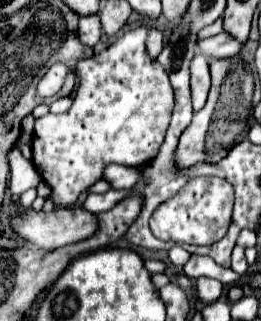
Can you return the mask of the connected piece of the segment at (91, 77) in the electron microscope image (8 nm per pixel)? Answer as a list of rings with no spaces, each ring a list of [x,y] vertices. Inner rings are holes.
[[[138,25],[120,35],[102,53],[78,61],[80,85],[70,111],[36,119],[32,161],[52,189],[48,199],[54,205],[74,205],[82,193],[104,177],[110,163],[138,169],[158,157],[174,111],[174,89],[164,67],[146,51],[148,31],[150,27]],[[88,123],[96,123],[100,131],[86,131],[84,125]]]

